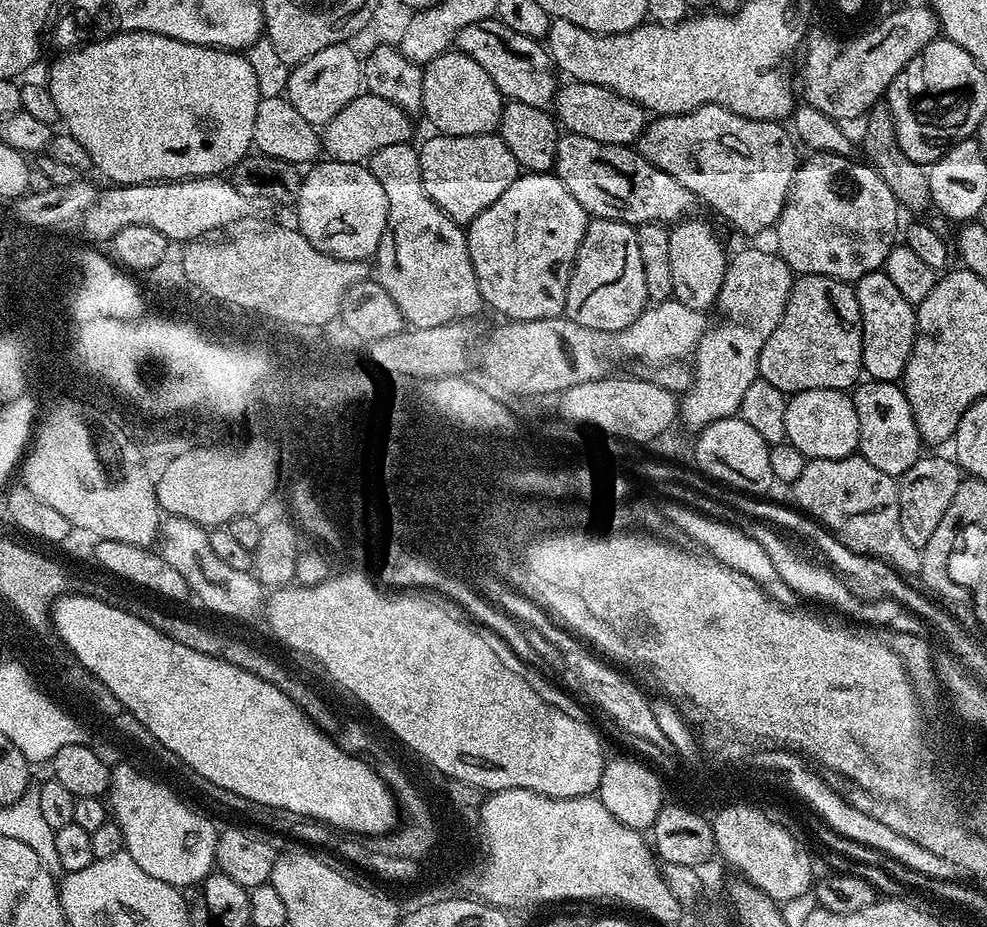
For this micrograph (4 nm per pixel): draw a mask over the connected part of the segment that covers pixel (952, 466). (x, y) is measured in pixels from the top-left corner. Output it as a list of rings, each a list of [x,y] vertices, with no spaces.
[[[928,454],[921,455],[920,460],[899,477],[902,533],[914,549],[922,550],[933,536],[942,514],[946,514],[950,502],[954,502],[954,494],[958,494],[961,479],[962,469],[955,459]]]

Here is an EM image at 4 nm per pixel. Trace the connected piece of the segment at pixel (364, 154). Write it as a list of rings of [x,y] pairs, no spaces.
[[[361,94],[354,97],[345,108],[338,110],[338,114],[334,114],[323,133],[322,148],[331,159],[338,162],[364,164],[386,146],[409,143],[413,139],[412,120],[413,117],[404,109],[394,106],[394,102],[386,102],[386,98],[371,94]]]

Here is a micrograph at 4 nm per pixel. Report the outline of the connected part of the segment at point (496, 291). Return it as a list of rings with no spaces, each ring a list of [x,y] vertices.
[[[547,172],[520,174],[507,186],[506,192],[488,209],[482,210],[466,228],[470,262],[478,278],[481,301],[508,320],[545,320],[563,316],[568,279],[572,277],[572,266],[589,219],[588,211],[556,175]]]

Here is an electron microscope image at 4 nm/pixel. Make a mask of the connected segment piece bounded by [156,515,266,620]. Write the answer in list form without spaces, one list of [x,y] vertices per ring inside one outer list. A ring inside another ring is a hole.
[[[167,515],[160,523],[156,550],[187,582],[191,595],[196,596],[210,611],[238,620],[252,620],[263,613],[266,604],[265,587],[251,571],[237,570],[223,562],[214,553],[209,531],[203,525],[181,516]]]

